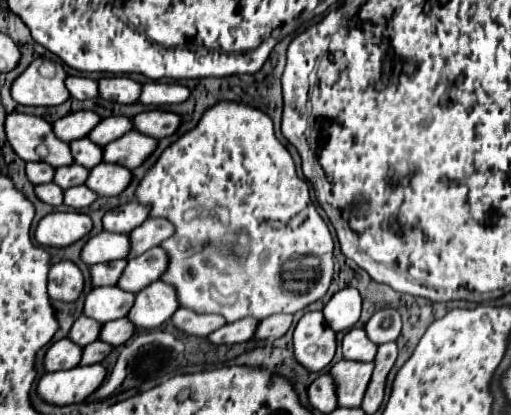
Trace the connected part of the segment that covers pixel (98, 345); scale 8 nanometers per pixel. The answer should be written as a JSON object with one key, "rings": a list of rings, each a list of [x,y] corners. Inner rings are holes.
{"rings":[[[95,340],[93,344],[89,344],[89,346],[83,348],[79,366],[83,366],[83,364],[87,366],[87,364],[97,364],[97,362],[101,362],[101,360],[111,352],[111,348],[113,348],[113,346],[105,344],[105,342],[101,342],[101,340]]]}

